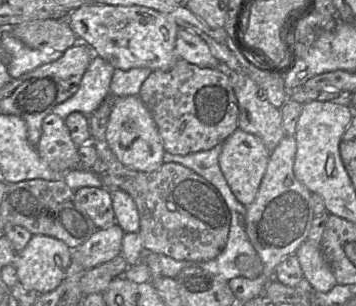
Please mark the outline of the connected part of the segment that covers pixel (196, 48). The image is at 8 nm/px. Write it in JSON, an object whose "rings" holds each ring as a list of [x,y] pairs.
{"rings":[[[180,28],[177,32],[175,51],[178,59],[201,68],[219,68],[219,61],[211,54],[209,46],[195,33]]]}

